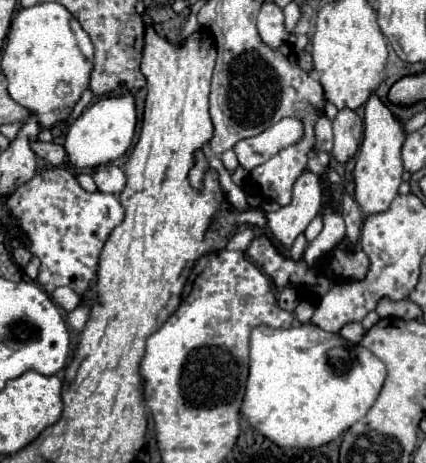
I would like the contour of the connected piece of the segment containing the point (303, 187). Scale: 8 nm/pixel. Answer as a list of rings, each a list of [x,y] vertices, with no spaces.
[[[305,170],[305,174],[301,174],[293,186],[289,206],[279,208],[277,212],[267,212],[267,224],[283,248],[291,248],[293,240],[305,232],[307,224],[319,214],[321,198],[323,194],[317,174]]]

